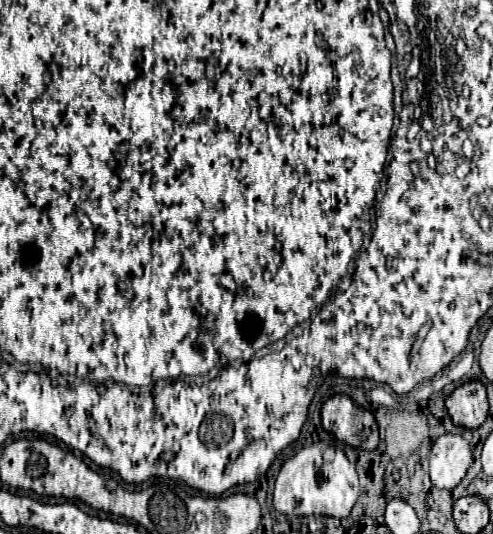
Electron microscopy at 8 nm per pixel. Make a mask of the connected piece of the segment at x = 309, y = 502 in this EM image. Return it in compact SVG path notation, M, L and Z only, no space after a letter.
M313 443L287 459L275 481L275 509L287 517L325 515L347 517L359 497L359 477L343 449L329 443Z

